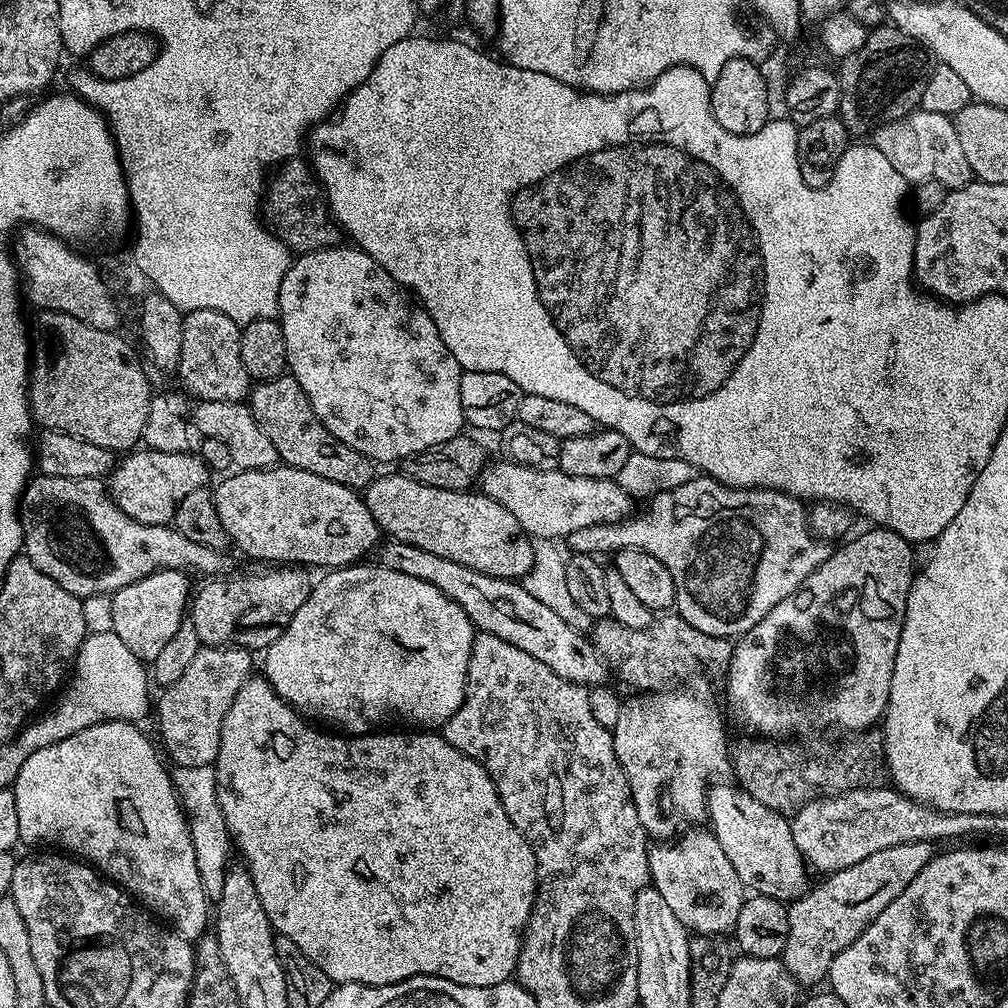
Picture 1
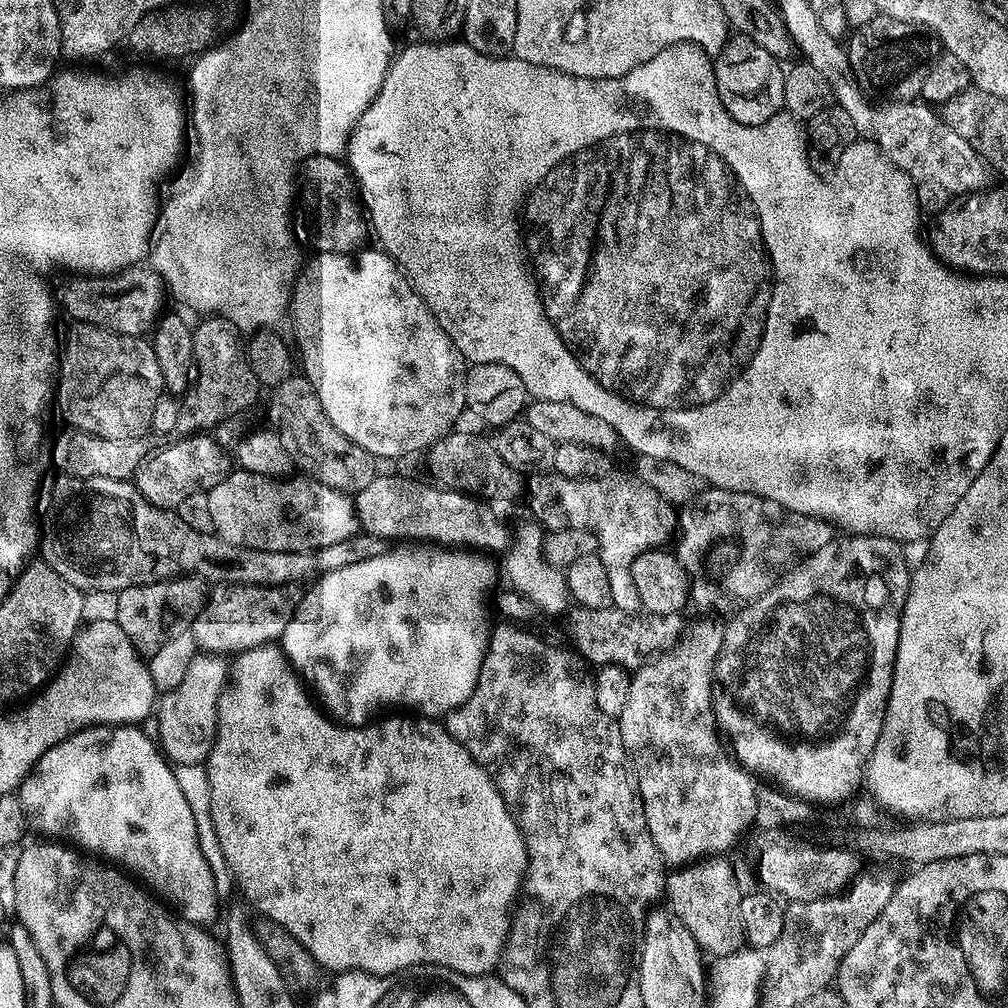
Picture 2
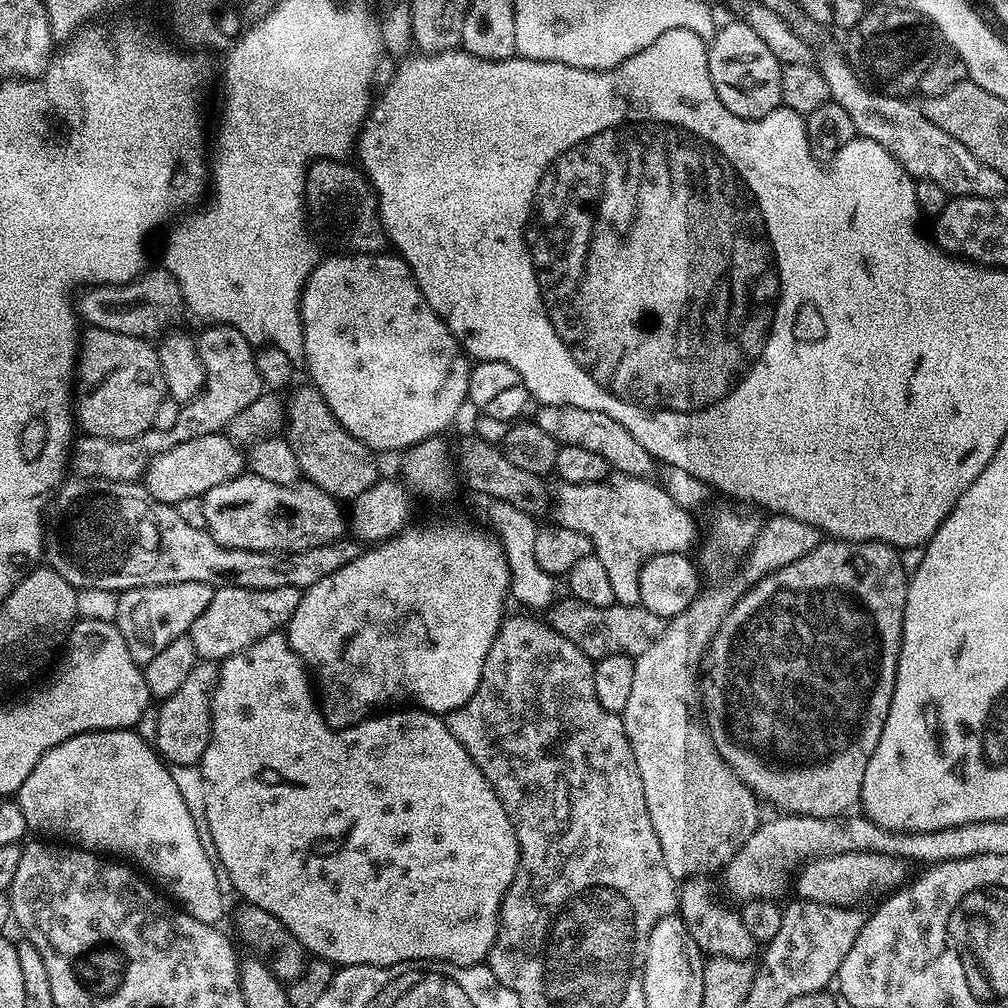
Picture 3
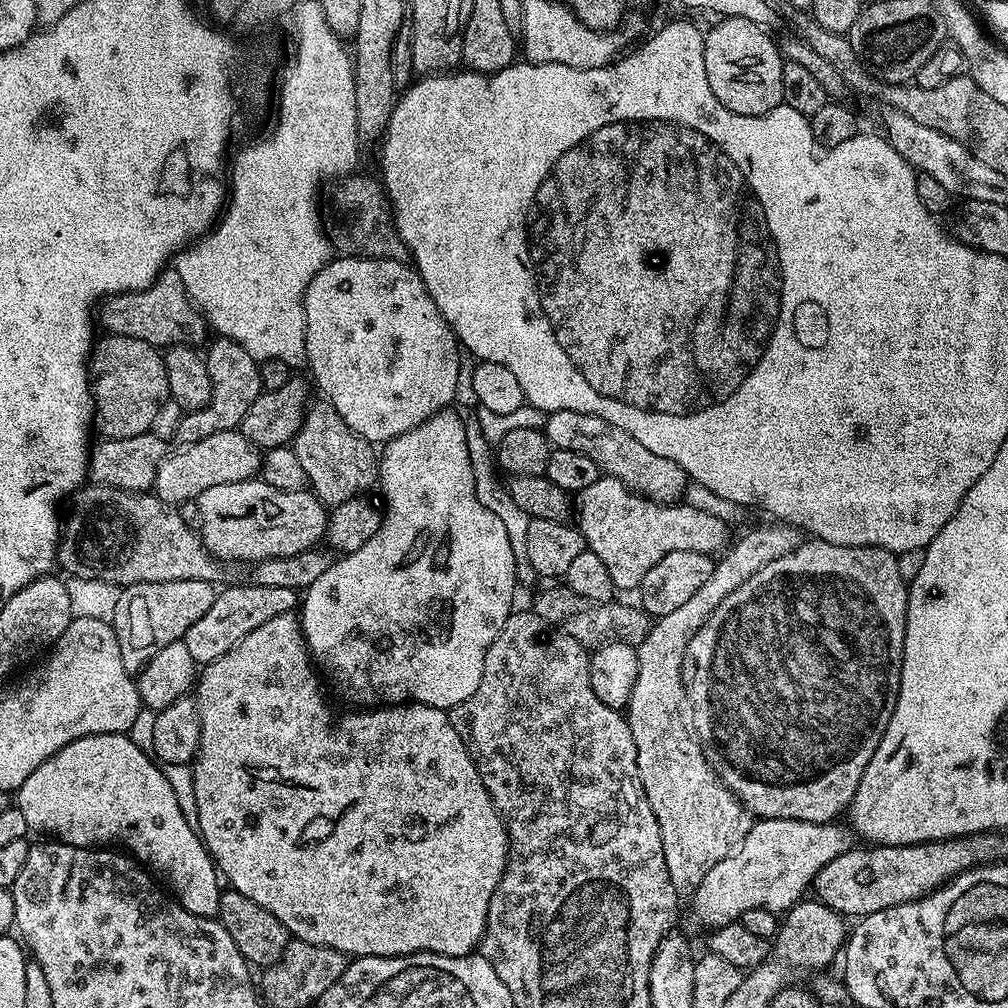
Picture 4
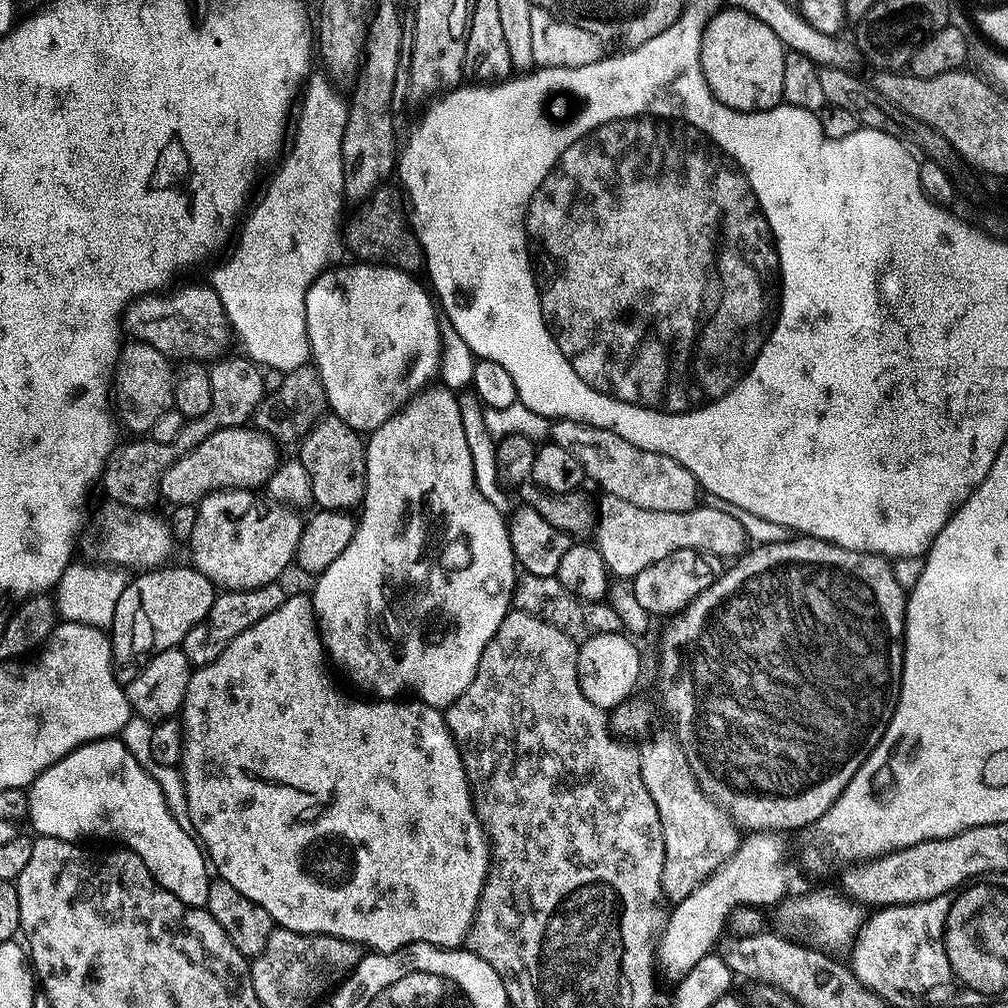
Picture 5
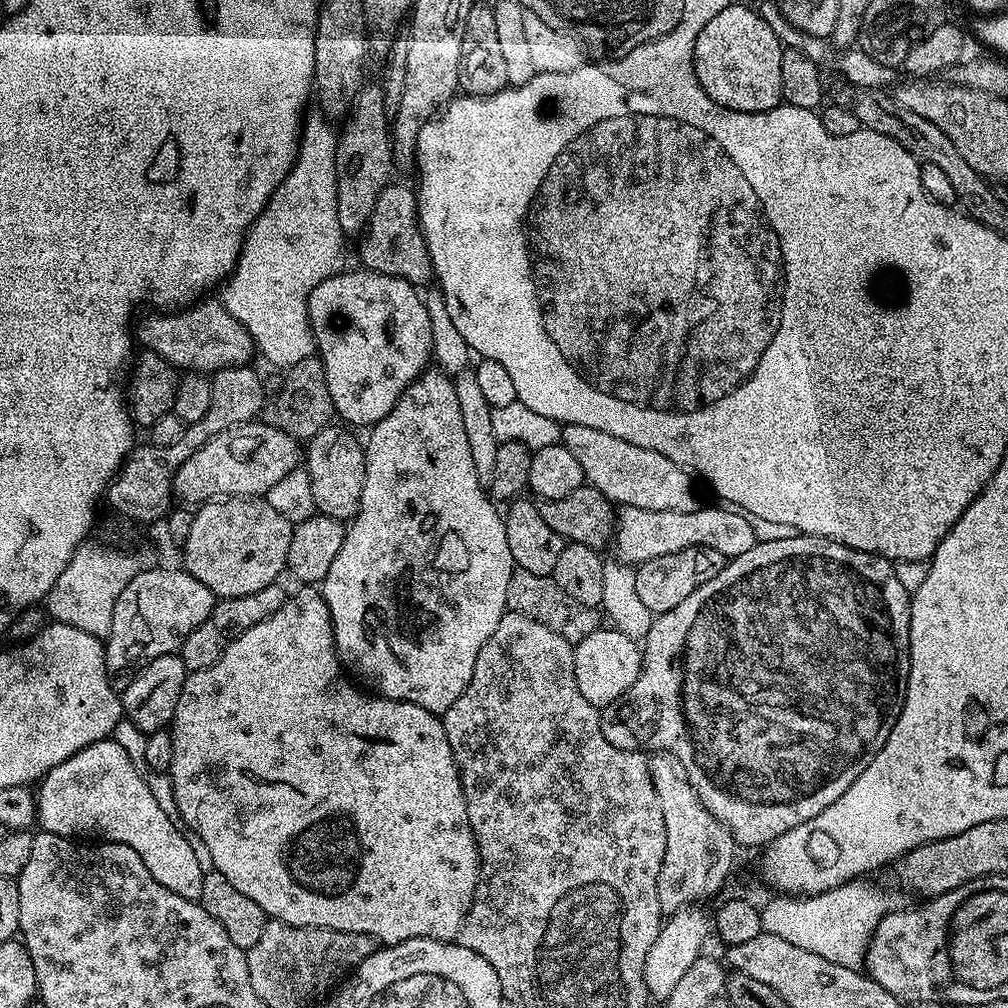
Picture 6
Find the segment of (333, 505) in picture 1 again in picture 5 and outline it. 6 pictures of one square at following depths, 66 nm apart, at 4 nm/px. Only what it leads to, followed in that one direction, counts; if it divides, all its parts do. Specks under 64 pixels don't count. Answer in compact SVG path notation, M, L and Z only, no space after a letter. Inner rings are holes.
M246 488L212 492L200 501L196 513L198 522L190 541L193 567L224 590L277 583L282 570L295 561L306 527L297 509Z

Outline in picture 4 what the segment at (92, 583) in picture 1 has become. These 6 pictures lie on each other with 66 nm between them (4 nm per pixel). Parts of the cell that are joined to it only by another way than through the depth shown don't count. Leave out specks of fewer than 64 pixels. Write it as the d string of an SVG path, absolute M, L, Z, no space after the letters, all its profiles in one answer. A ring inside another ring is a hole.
M99 482L91 486L93 488L85 487L71 497L72 509L62 520L56 558L59 567L64 567L69 577L105 580L121 586L142 582L205 580L214 586L231 586L247 581L258 586L306 590L318 582L320 575L334 562L333 557L314 547L286 558L257 560L247 572L243 563L225 562L211 556L199 531L182 522L179 507L148 492L127 492Z

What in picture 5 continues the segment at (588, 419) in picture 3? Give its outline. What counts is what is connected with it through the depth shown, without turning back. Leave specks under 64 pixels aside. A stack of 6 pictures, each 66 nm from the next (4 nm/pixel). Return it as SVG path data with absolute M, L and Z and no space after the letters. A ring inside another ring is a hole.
M552 420L550 424L551 443L562 446L584 468L585 477L593 480L607 495L622 498L622 502L634 502L642 510L666 510L667 512L685 512L697 507L702 489L696 483L694 474L686 470L674 458L634 446L626 442L614 430L602 430L573 420Z

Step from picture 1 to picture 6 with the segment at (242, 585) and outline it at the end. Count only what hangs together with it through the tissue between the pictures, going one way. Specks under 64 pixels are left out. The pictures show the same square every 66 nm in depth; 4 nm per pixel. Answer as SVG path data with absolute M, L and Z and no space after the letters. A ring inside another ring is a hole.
M280 582L270 586L262 586L262 590L254 590L254 594L217 599L210 618L206 618L206 622L202 622L202 626L193 630L190 638L186 638L186 642L180 647L178 655L182 658L182 662L189 672L208 668L215 660L220 659L225 646L231 640L238 638L246 630L250 630L250 626L258 626L258 622L270 618L274 614L274 610L278 610L278 606L284 604L285 599L284 585Z

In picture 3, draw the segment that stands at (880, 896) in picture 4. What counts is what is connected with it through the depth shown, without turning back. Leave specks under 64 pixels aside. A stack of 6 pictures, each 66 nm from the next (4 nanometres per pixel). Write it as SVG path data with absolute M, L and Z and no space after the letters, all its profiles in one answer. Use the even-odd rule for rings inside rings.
M854 852L817 856L809 859L796 880L796 893L799 899L826 905L852 906L871 892L888 894L899 889L909 879L909 861L901 856L888 856L886 853Z

